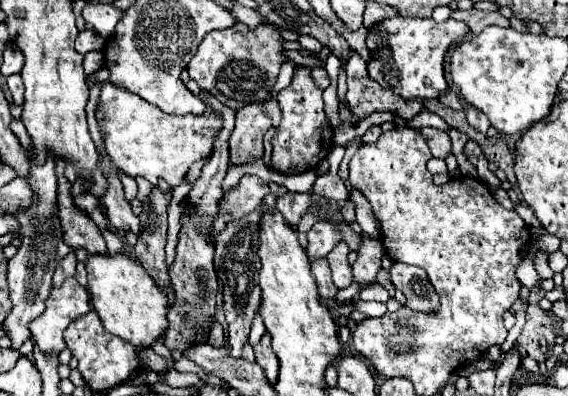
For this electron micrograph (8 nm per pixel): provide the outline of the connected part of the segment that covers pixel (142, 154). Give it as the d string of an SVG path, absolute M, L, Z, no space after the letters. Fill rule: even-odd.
M109 81L101 85L95 117L105 137L105 149L119 171L129 177L145 177L153 185L163 179L171 189L185 179L193 163L203 161L213 153L213 141L223 125L221 115L209 105L201 115L177 117L163 113L159 107L145 103L141 97L123 91Z

